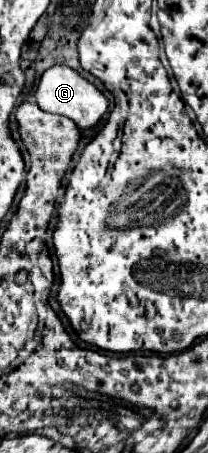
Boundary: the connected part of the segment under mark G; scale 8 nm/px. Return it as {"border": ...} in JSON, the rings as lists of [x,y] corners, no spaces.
{"border":[[[61,64],[45,70],[45,74],[41,76],[39,86],[35,90],[35,100],[37,100],[37,104],[45,112],[71,118],[79,128],[91,128],[91,126],[95,126],[107,114],[107,110],[109,110],[109,100],[105,98],[105,94],[95,84],[91,84],[89,80],[85,80],[73,68],[61,66]]]}

